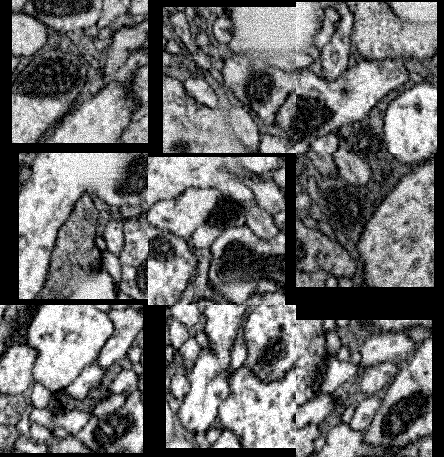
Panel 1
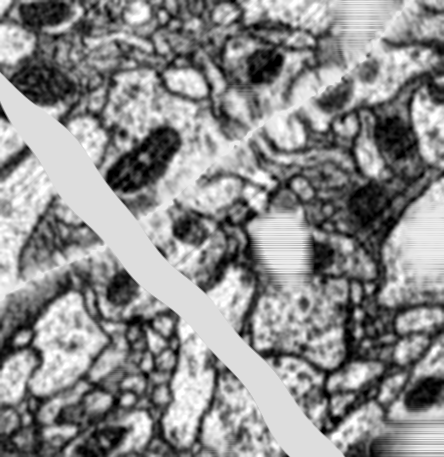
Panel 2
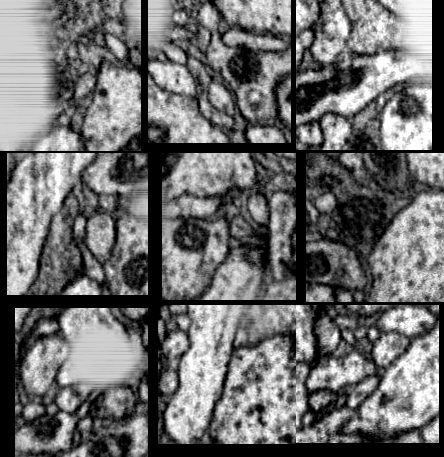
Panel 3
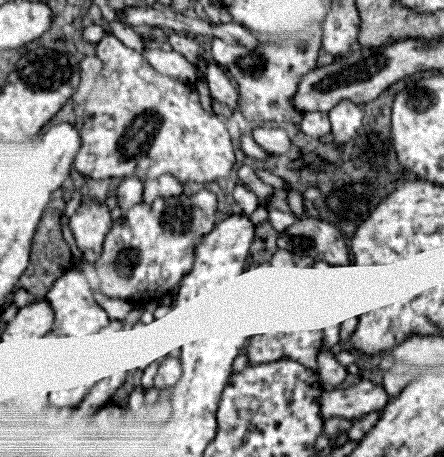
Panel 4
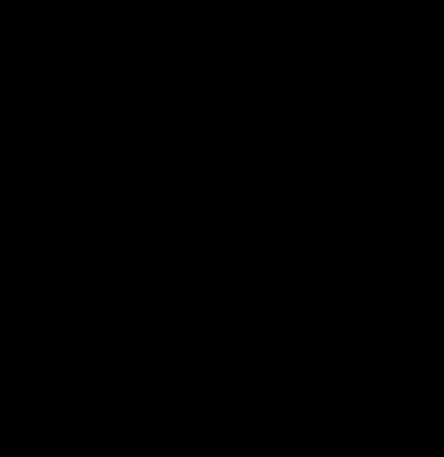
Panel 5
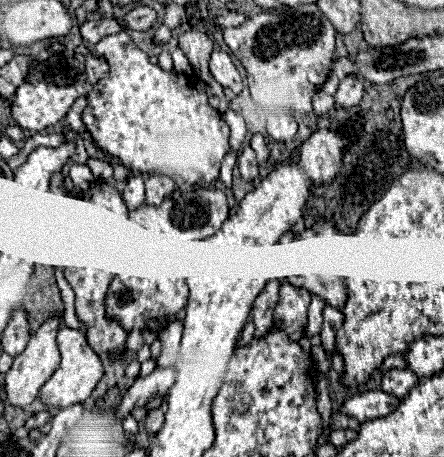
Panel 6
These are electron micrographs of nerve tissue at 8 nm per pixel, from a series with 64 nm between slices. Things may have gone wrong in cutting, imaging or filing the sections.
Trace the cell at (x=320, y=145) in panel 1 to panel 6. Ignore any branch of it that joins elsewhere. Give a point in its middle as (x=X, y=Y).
(x=323, y=103)

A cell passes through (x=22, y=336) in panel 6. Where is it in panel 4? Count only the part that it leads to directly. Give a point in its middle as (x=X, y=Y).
(x=22, y=299)

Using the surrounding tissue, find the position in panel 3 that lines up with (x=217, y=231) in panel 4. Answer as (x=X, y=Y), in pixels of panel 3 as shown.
(x=235, y=250)

